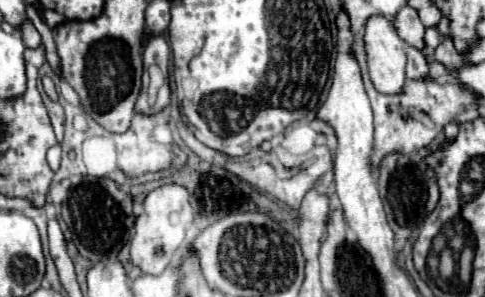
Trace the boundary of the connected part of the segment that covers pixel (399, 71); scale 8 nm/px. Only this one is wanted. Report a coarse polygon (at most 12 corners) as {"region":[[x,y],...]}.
{"region":[[371,16],[363,28],[375,88],[399,94],[405,50],[395,24]]}

